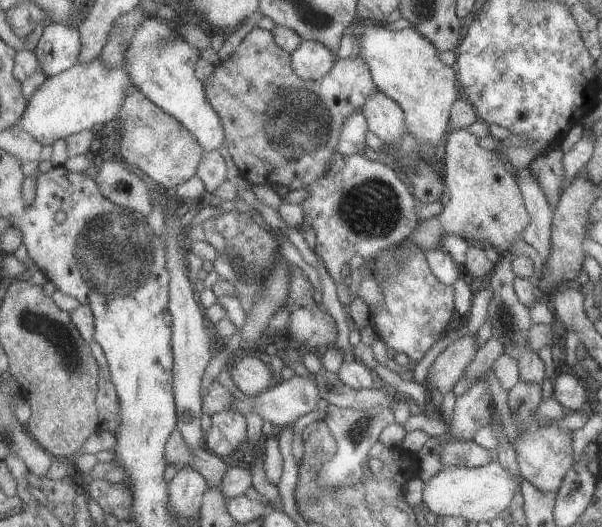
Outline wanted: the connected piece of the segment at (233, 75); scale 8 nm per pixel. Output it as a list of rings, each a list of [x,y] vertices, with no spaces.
[[[255,26],[253,30],[242,40],[229,60],[221,63],[220,65],[216,65],[209,78],[203,82],[206,86],[208,101],[220,114],[225,126],[225,143],[228,146],[228,152],[239,170],[239,175],[246,179],[251,185],[272,185],[277,183],[286,186],[292,191],[295,189],[305,189],[309,185],[312,185],[317,179],[323,177],[324,174],[328,172],[329,165],[336,154],[336,146],[340,141],[341,129],[343,129],[345,122],[347,122],[348,118],[355,113],[357,108],[363,108],[363,106],[367,104],[369,98],[378,91],[378,86],[372,77],[372,71],[366,63],[366,60],[361,55],[354,59],[339,58],[336,64],[333,65],[333,68],[323,78],[316,81],[306,81],[305,79],[302,79],[300,75],[293,70],[293,67],[292,54],[277,44],[272,31]]]

